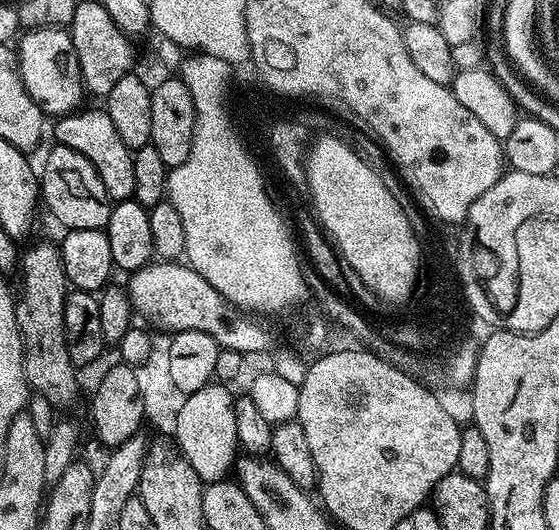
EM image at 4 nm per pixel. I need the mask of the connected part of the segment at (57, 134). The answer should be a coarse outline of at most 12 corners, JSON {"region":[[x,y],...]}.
{"region":[[104,107],[60,117],[52,139],[79,150],[110,200],[133,199],[134,149]]}

